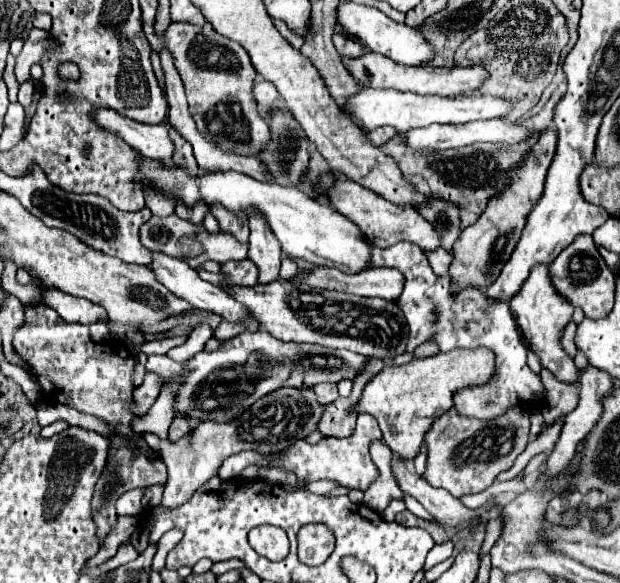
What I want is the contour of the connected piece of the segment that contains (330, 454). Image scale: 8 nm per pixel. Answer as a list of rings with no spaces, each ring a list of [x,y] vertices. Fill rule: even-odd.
[[[359,415],[351,437],[343,437],[343,439],[329,437],[329,439],[319,441],[317,445],[309,445],[307,441],[297,441],[295,445],[291,445],[289,449],[283,451],[283,455],[285,455],[283,459],[273,461],[271,465],[293,471],[299,477],[299,481],[333,479],[345,487],[367,491],[371,487],[371,483],[379,477],[379,471],[375,469],[375,463],[369,457],[369,441],[371,439],[381,439],[381,430],[377,425],[377,420],[369,415]]]

